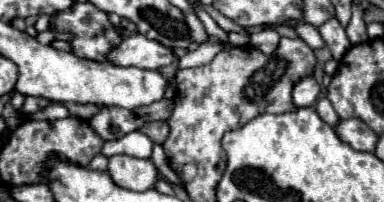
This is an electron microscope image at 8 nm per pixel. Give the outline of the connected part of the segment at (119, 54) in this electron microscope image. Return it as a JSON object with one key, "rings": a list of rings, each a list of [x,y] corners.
{"rings":[[[142,34],[126,36],[118,46],[106,54],[106,62],[112,66],[136,66],[144,70],[158,70],[174,62],[172,50],[152,42]]]}

